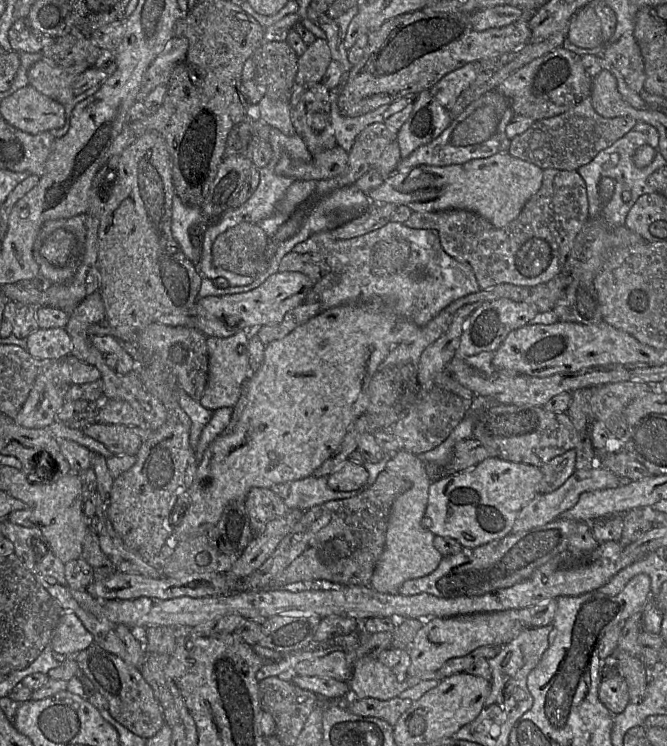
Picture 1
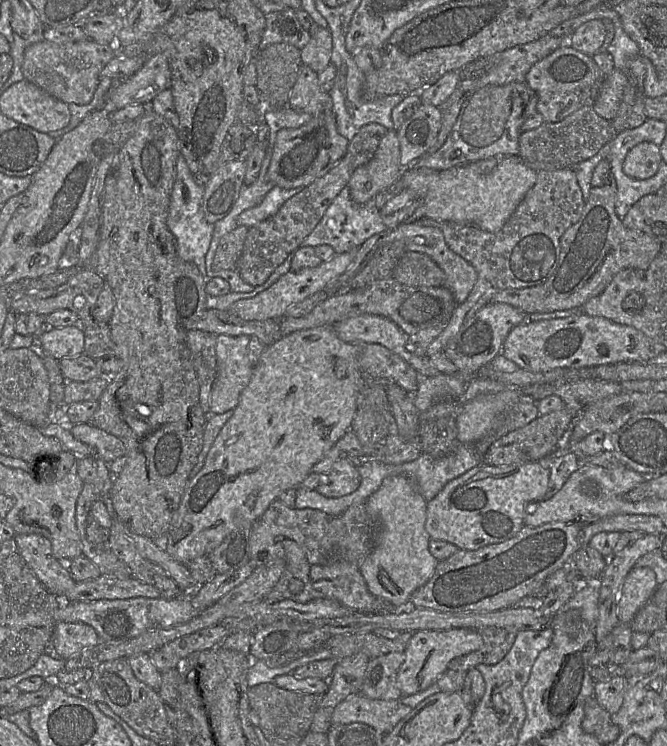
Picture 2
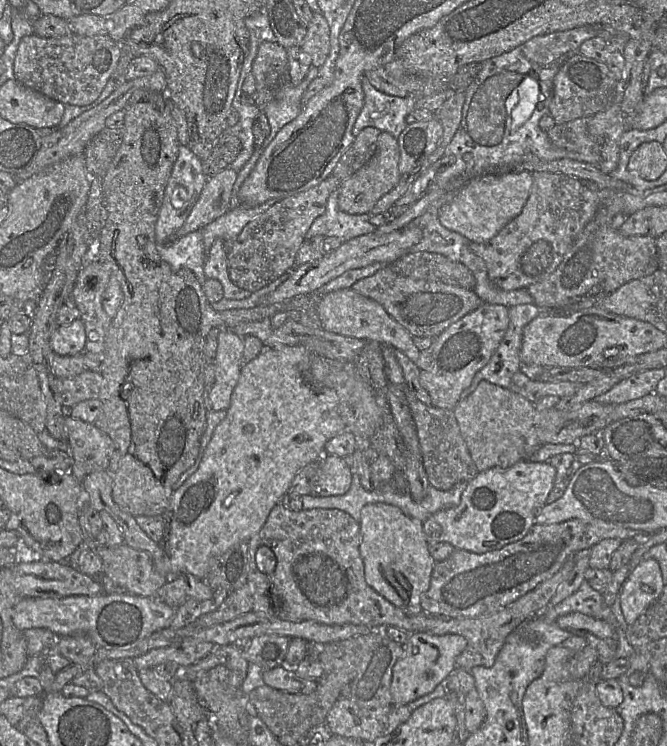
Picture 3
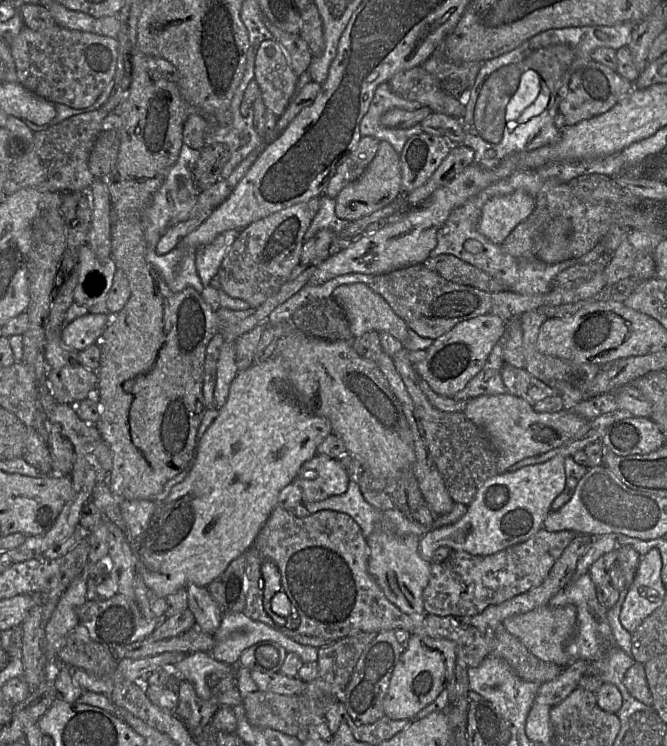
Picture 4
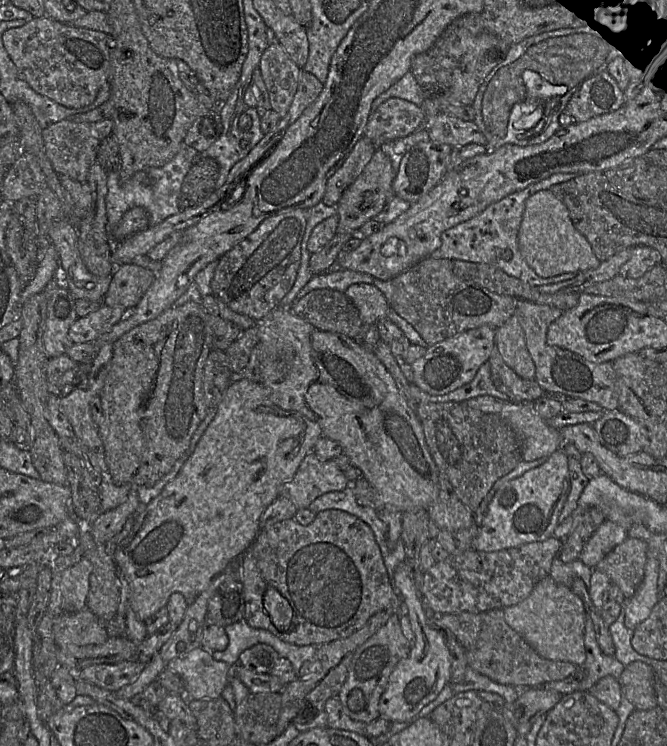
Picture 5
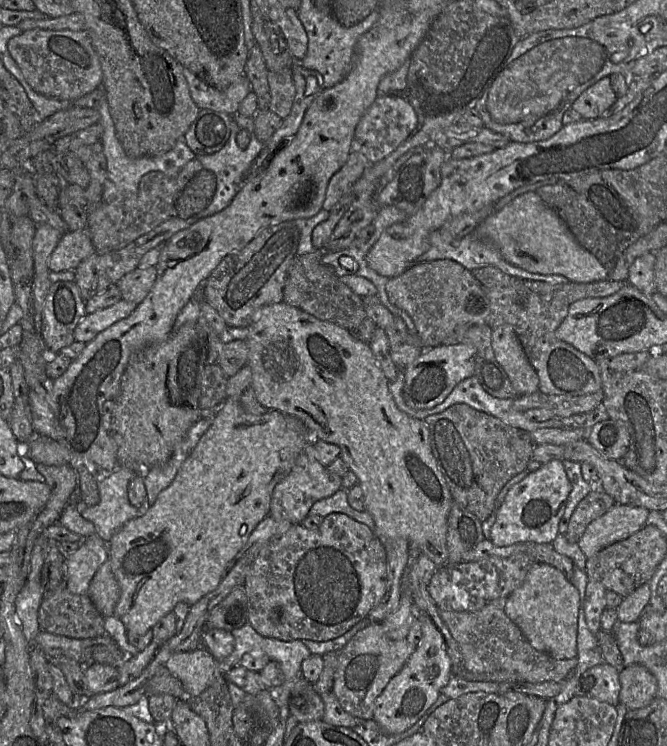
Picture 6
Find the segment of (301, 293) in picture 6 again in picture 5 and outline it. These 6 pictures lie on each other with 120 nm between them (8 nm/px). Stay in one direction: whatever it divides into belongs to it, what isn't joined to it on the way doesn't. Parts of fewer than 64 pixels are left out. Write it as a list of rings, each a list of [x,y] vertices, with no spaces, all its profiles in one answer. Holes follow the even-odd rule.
[[[316,289],[296,299],[291,311],[315,328],[355,338],[362,327],[359,312],[345,293]]]

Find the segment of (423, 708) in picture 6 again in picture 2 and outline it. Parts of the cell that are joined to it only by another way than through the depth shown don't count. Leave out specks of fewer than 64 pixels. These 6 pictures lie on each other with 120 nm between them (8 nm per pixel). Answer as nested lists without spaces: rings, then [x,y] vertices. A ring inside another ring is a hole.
[[[400,475],[384,478],[380,488],[365,501],[365,509],[374,523],[373,548],[360,565],[369,592],[392,606],[404,606],[411,594],[426,584],[439,561],[430,553],[430,536],[425,530],[427,501],[417,491],[413,481]],[[455,628],[449,630],[419,630],[412,634],[405,653],[405,660],[398,669],[397,685],[402,696],[409,696],[425,690],[448,670],[453,659],[480,649],[484,644],[478,629]]]

